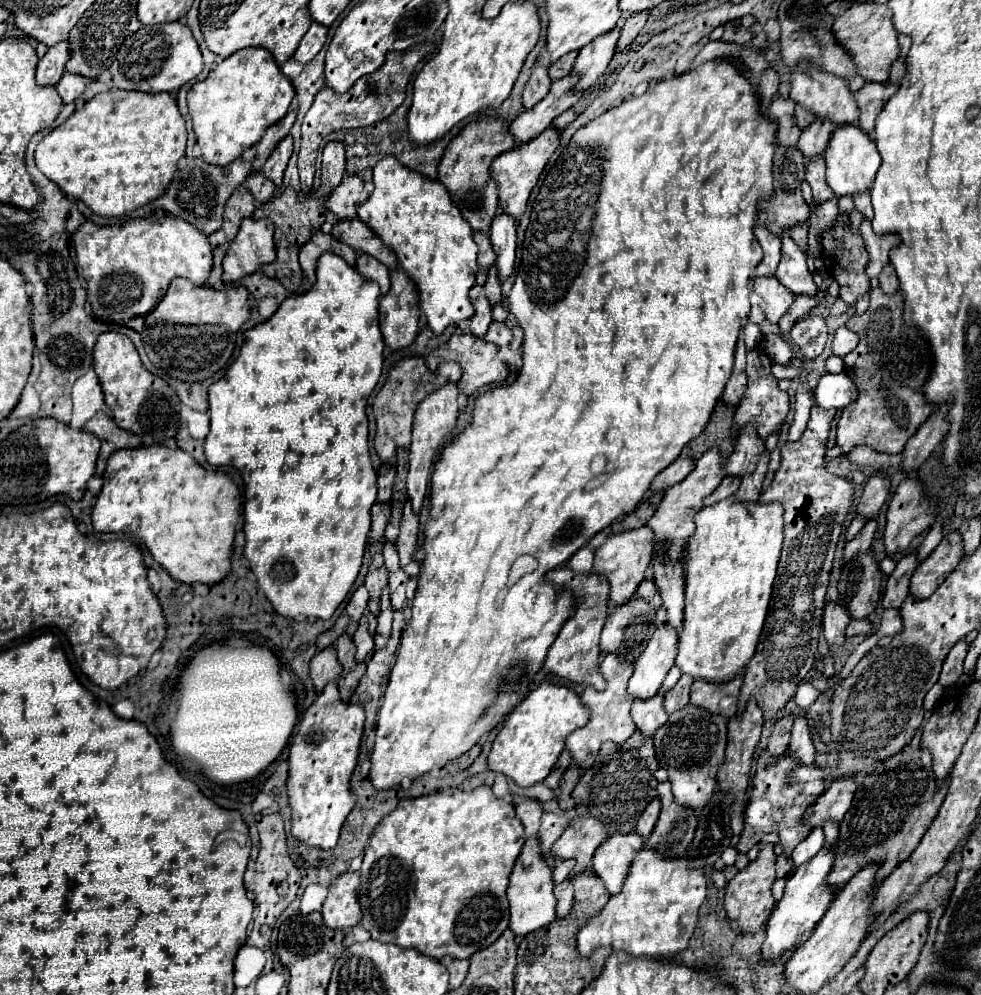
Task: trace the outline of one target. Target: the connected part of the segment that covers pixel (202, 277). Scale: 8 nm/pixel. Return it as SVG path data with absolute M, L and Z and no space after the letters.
M167 216L163 222L133 218L113 226L97 226L87 219L71 236L71 242L77 268L87 280L87 300L93 316L115 322L149 314L177 276L193 284L205 284L213 266L213 248L207 236L173 216Z

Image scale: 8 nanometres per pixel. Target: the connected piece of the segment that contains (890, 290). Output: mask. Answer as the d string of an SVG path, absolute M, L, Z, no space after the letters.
M887 266L881 276L879 276L879 286L885 294L895 294L899 290L899 282L897 282L897 274L891 266Z

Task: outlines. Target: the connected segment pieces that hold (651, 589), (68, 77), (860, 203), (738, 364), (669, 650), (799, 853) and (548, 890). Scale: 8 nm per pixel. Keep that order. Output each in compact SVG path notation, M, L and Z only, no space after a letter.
M651 576L645 578L645 580L639 584L639 588L637 588L637 592L635 592L635 598L645 600L645 602L647 602L649 606L653 606L655 610L659 610L659 606L661 606L661 598L659 598L659 594L657 594L657 588L655 588Z
M65 72L63 78L57 84L57 92L61 94L63 102L73 102L83 94L85 86L87 86L85 78L81 78L77 74L71 74L71 72Z
M861 192L861 194L853 196L853 202L855 202L855 210L859 210L865 216L865 220L873 218L873 208L871 208L869 192Z
M739 336L737 340L737 348L735 348L735 364L733 364L733 372L731 372L731 378L723 390L723 396L721 400L725 404L733 404L737 406L743 392L745 392L745 384L747 384L747 376L745 376L745 344L743 344L743 338Z
M669 626L657 628L647 648L635 662L635 670L627 688L629 696L639 700L655 696L667 672L675 664L675 656L677 656L677 632Z
M815 828L815 830L811 830L811 834L809 834L801 844L797 844L797 848L793 850L793 854L791 854L793 864L795 864L795 866L805 864L805 862L811 860L821 848L823 848L823 828Z
M537 836L529 838L517 858L517 864L511 872L509 878L509 888L507 888L507 898L511 904L511 918L509 918L509 930L515 936L525 936L529 932L535 932L539 928L543 928L545 924L551 924L557 916L555 916L555 896L553 896L553 878L551 878L551 870L547 868L547 864L541 858L539 852L539 842Z

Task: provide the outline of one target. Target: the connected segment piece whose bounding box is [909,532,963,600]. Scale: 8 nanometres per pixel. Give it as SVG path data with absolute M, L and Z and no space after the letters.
M959 532L947 534L941 544L917 566L909 582L911 598L929 598L937 586L955 570L961 556L961 536Z

